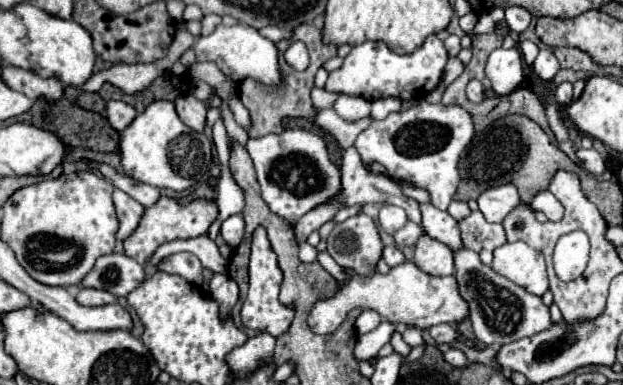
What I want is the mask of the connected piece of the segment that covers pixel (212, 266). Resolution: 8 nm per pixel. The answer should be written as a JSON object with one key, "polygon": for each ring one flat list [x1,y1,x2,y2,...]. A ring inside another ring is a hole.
{"polygon":[[203,234,203,236,197,236,197,238,191,238,191,240,175,240,173,246,177,246,177,250,181,252,191,252,195,254,201,264,205,268,209,268,211,272,225,272,227,270,227,262,225,258,219,254,217,250,217,244,209,238,209,234]]}

